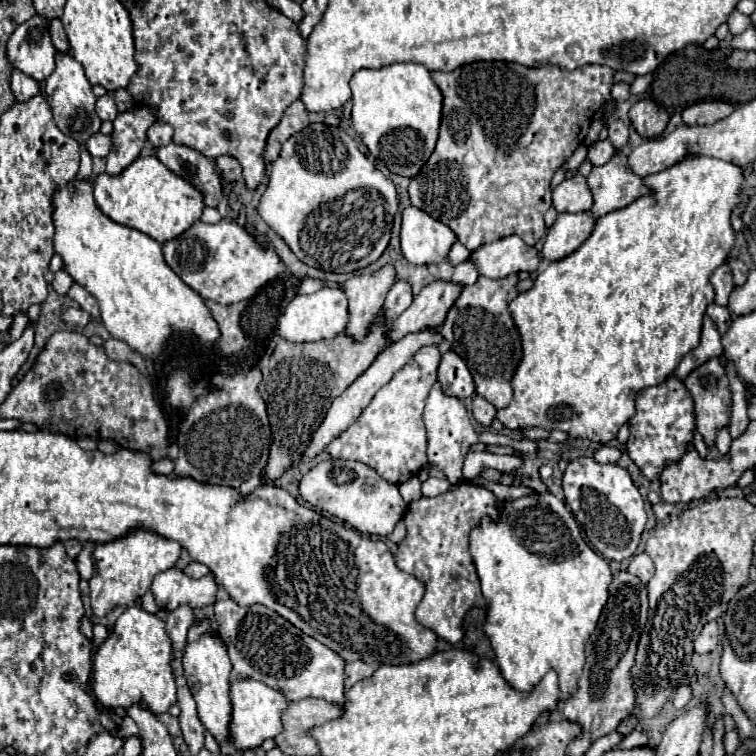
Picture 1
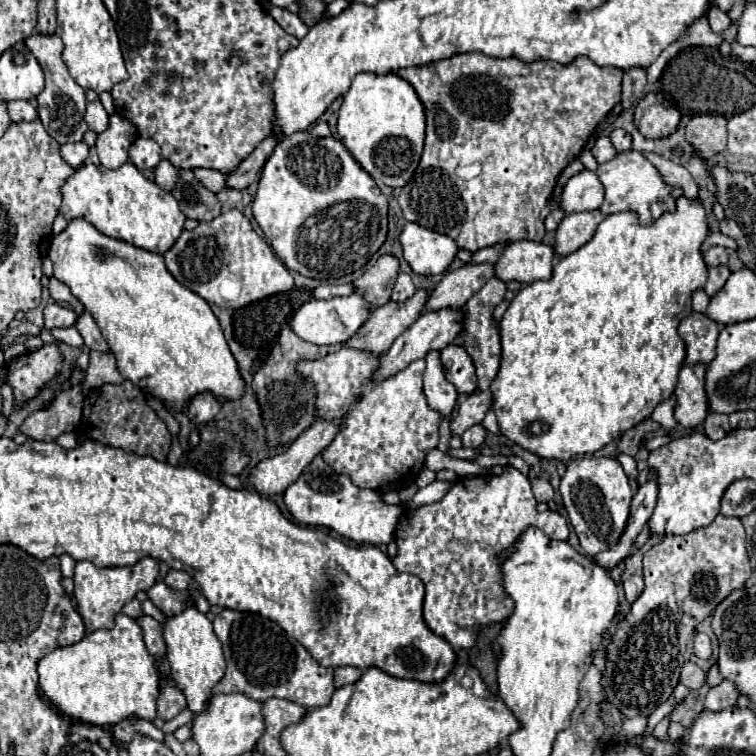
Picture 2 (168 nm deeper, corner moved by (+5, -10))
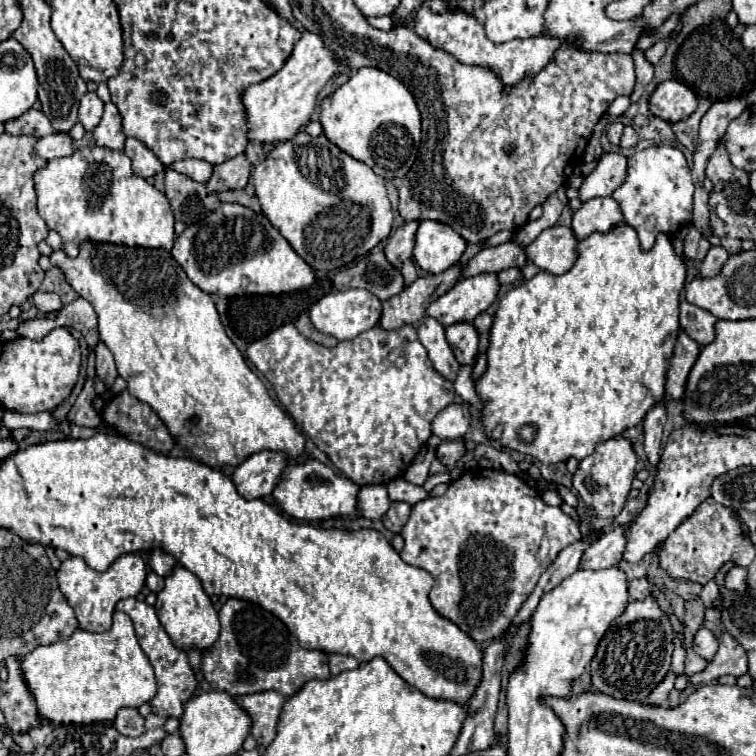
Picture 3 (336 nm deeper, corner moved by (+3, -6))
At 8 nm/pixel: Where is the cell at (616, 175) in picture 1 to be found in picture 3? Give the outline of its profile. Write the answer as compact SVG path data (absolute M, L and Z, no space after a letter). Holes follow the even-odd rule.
M669 144L635 152L627 160L627 178L613 192L613 198L619 202L625 222L637 230L643 250L649 250L655 244L655 236L659 233L673 236L683 222L691 220L693 210L693 180L683 152ZM649 218L655 220L653 229L647 227Z

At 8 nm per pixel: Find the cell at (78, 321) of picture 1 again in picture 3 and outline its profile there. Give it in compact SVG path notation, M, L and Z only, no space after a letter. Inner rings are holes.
M37 292L37 294L33 296L33 302L35 302L35 306L37 306L43 314L53 314L53 312L63 310L61 298L59 298L57 294L53 294L53 292Z

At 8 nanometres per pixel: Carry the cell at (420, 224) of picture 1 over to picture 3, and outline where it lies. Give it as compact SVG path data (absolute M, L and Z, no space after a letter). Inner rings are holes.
M423 220L417 228L413 260L425 272L439 274L457 264L465 252L465 240L447 224L435 220Z

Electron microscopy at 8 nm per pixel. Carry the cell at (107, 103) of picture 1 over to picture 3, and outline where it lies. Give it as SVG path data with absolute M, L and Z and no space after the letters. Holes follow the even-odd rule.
M87 92L81 98L79 122L85 126L87 132L93 132L93 128L99 124L99 118L103 118L103 102L95 92Z

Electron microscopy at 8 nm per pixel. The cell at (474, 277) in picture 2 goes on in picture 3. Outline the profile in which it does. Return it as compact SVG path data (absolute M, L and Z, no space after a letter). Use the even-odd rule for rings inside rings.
M505 242L475 254L461 268L461 278L473 278L477 274L497 274L501 270L521 268L521 266L525 266L525 250L515 242Z

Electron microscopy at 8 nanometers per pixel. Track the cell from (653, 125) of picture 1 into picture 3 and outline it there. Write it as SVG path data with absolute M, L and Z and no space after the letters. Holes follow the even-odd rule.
M679 80L661 82L649 98L649 112L665 122L687 120L697 108L697 94Z

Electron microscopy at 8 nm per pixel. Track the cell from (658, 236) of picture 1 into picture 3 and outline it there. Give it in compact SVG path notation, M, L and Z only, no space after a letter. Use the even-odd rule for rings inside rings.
M619 224L609 232L593 232L589 238L581 240L577 244L577 260L571 266L571 270L565 272L563 276L539 272L527 284L521 284L509 290L499 302L499 310L495 314L495 320L489 332L487 372L475 384L479 398L485 402L485 410L483 410L485 434L491 440L497 440L511 450L535 456L545 464L555 464L555 462L565 462L567 458L583 460L595 450L599 442L621 436L627 428L633 428L635 424L639 424L645 418L647 410L651 410L651 406L655 406L655 402L659 402L659 398L663 398L665 394L667 362L671 358L671 350L675 348L675 338L679 336L679 296L685 288L685 280L687 280L685 258L675 252L675 246L669 234L657 234L653 248L643 252L639 246L635 228L631 228L629 224Z

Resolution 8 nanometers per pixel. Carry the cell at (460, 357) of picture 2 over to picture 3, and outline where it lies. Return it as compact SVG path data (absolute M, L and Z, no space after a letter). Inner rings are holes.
M469 322L453 324L453 326L445 328L445 334L447 334L447 342L449 342L457 362L461 366L475 364L475 358L479 352L479 334L477 334L475 326Z

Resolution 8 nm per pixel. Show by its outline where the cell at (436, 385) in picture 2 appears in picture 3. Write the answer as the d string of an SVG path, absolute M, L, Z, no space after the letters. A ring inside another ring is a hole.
M423 318L423 322L417 328L417 334L419 334L419 340L421 340L421 344L425 346L425 350L429 354L429 360L431 360L433 368L443 378L453 382L457 378L459 364L457 364L447 340L445 340L443 326L433 318Z

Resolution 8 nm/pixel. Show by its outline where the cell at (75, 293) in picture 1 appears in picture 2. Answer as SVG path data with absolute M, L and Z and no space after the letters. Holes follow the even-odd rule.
M85 312L83 316L79 316L79 320L77 320L75 326L77 326L79 334L83 336L85 346L87 346L89 350L109 352L109 346L107 346L107 342L103 340L103 336L101 336L101 332L99 332L99 328L97 328L97 324L95 324L95 320L91 318L89 312Z

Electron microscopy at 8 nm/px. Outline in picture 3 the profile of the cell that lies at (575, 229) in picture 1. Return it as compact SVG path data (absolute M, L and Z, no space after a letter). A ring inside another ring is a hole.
M607 196L607 198L591 198L583 202L579 210L573 212L571 230L577 236L577 240L587 238L595 230L609 232L613 226L623 222L623 214L619 210L619 204Z

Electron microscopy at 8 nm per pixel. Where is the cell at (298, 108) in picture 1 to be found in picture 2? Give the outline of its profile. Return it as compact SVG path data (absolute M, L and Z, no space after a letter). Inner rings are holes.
M267 136L237 168L235 172L227 174L227 186L235 188L235 190L243 190L247 188L251 182L259 180L259 174L263 170L263 164L267 162L269 154L273 154L273 148L277 144L277 136Z

